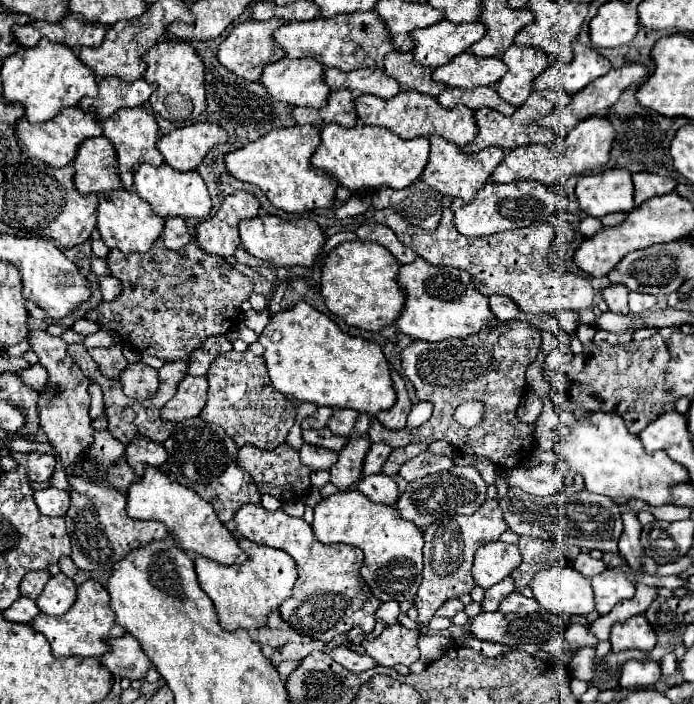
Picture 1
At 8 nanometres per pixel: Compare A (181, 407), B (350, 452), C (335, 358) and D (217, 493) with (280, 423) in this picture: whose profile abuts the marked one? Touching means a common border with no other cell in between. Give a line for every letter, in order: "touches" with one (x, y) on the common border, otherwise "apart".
A: touches (207, 395)
B: apart
C: touches (270, 379)
D: touches (222, 428)

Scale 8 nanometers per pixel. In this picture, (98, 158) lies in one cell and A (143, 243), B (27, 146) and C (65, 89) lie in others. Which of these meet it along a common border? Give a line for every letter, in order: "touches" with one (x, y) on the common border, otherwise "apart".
A: touches (110, 190)
B: touches (83, 142)
C: apart

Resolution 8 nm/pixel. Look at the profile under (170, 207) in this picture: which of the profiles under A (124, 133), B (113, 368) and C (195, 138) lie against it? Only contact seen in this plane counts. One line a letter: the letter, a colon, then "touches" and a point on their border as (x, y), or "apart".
A: touches (139, 166)
B: apart
C: touches (177, 168)

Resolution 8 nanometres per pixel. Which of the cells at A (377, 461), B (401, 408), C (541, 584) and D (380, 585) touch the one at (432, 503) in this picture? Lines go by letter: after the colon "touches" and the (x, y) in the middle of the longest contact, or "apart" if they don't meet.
A: apart
B: apart
C: apart
D: touches (407, 520)

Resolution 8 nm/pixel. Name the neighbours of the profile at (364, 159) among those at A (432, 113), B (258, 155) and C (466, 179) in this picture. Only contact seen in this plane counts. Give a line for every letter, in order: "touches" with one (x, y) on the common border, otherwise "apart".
A: touches (392, 131)
B: touches (321, 168)
C: touches (428, 158)

